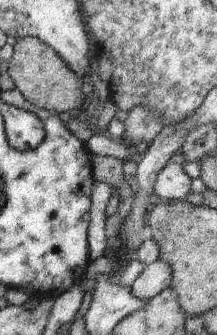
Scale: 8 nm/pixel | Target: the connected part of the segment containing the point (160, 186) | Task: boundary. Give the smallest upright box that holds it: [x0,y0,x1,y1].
[152,163,192,201]

